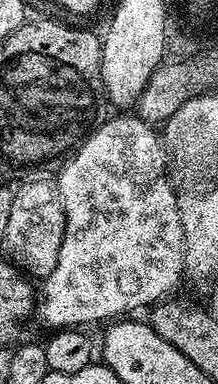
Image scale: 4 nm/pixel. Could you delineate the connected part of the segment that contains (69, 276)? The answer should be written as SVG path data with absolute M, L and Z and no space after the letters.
M117 114L114 120L106 119L98 123L97 127L77 145L75 151L60 165L61 177L56 177L58 194L65 207L66 228L63 234L62 246L59 249L58 265L51 270L49 276L44 277L42 288L39 288L39 299L35 304L35 312L45 324L50 324L50 329L60 330L74 326L89 326L96 320L100 322L112 322L118 318L128 317L136 308L148 309L150 306L166 299L169 292L185 271L185 235L183 234L183 222L181 221L181 208L177 205L177 194L173 186L170 173L167 171L167 153L162 137L154 125L148 124L136 114Z

